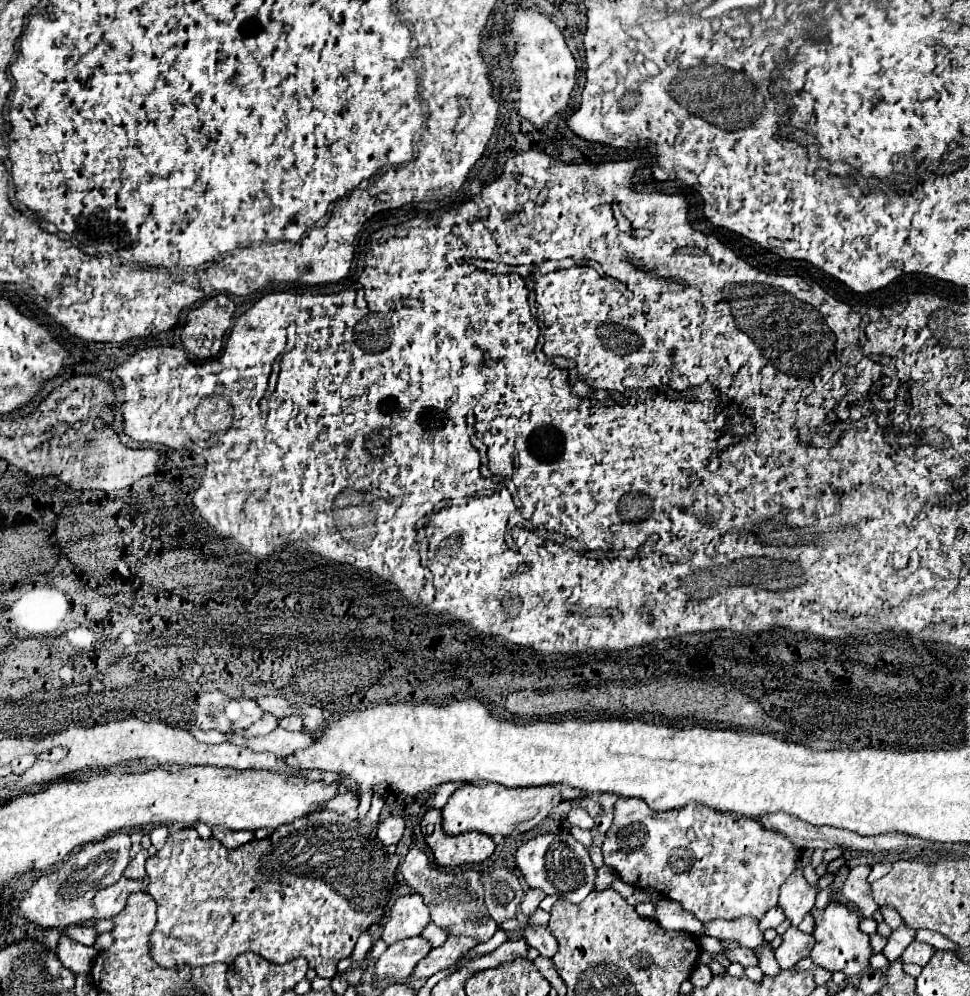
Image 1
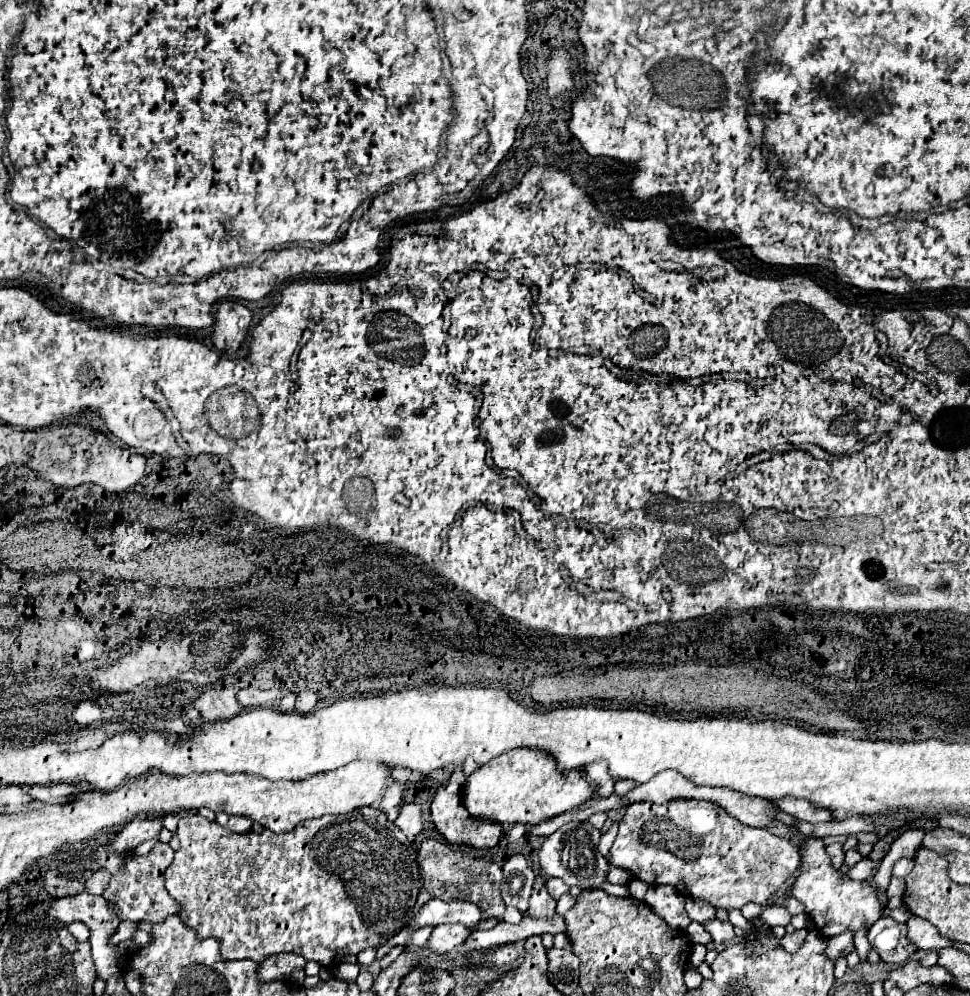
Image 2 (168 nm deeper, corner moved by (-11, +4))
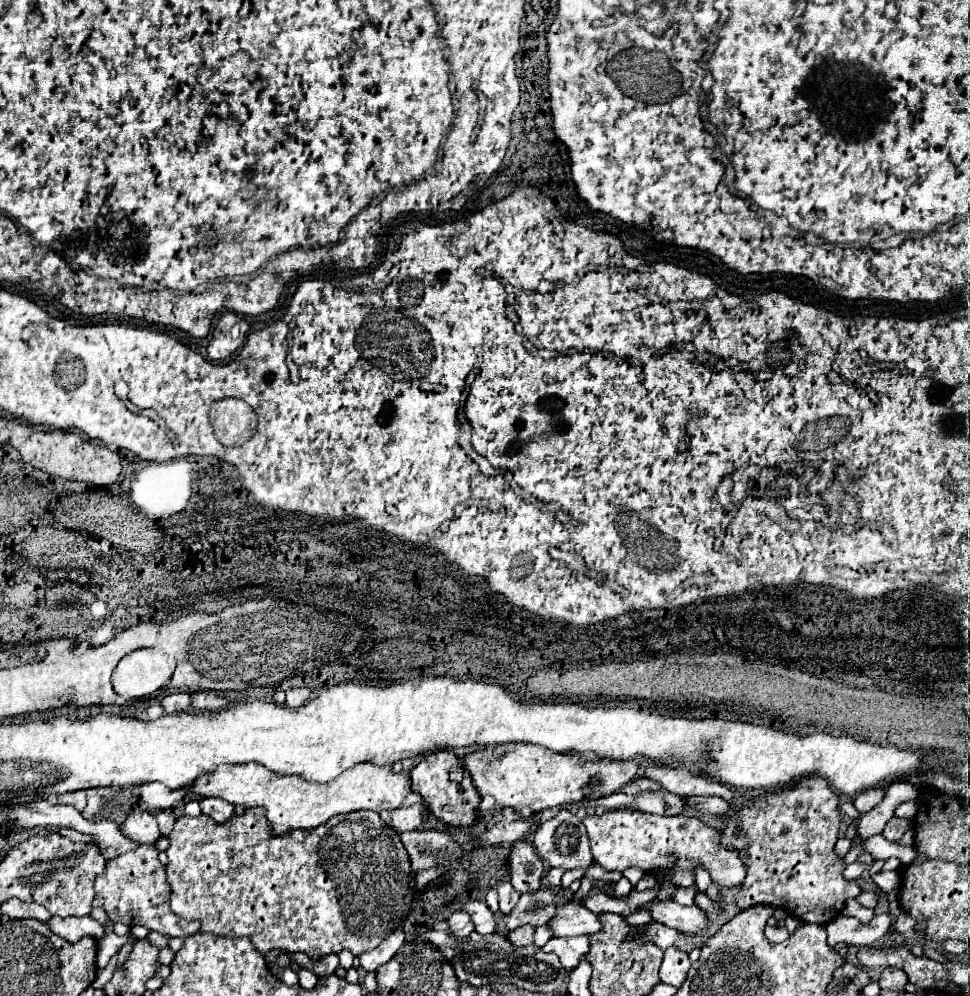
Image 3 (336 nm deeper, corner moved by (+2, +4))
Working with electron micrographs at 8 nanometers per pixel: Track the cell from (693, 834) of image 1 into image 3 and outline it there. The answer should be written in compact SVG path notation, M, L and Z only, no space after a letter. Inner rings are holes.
M613 810L601 816L585 816L583 824L587 828L593 860L607 870L619 870L637 866L643 872L665 872L665 870L685 870L695 868L699 862L709 870L711 880L721 888L741 886L745 878L745 866L735 850L725 850L719 844L721 832L717 828L705 826L697 818L687 816L655 816L639 810Z

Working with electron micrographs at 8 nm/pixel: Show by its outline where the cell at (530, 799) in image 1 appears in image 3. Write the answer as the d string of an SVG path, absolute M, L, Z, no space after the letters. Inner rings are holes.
M509 744L509 746L485 746L473 752L467 752L463 756L463 766L469 770L473 784L477 786L477 792L481 796L493 796L501 806L505 808L513 808L517 812L521 812L523 808L531 808L533 812L541 812L545 808L559 808L559 806L567 806L573 802L581 802L585 798L593 800L593 798L603 798L609 794L619 792L623 786L627 786L629 782L641 778L639 774L639 766L635 762L613 762L613 760L583 760L581 756L575 754L559 754L553 750L545 750L543 746L533 746L533 744Z

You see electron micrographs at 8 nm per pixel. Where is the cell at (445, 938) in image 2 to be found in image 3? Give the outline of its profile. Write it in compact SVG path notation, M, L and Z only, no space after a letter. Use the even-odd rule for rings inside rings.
M455 910L453 914L449 914L449 926L451 926L451 936L455 938L467 938L475 926L473 926L473 920L469 916L469 912L465 910Z

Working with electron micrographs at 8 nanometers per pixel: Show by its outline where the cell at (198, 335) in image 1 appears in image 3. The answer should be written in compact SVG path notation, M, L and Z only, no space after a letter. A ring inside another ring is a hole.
M223 314L215 324L211 342L207 346L207 354L215 362L223 362L231 358L247 340L249 324L239 314Z

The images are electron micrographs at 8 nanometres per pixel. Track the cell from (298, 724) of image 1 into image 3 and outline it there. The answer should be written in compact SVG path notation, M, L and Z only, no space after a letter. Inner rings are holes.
M293 688L293 690L287 690L285 706L289 706L289 708L299 708L299 706L303 706L303 704L309 700L309 694L311 694L309 688Z

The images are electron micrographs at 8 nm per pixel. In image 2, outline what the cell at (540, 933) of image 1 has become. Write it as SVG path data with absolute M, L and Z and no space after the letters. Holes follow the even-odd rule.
M536 876L536 884L530 896L530 906L528 906L528 916L530 918L554 918L554 906L556 900L552 896L548 896L548 892L544 890L544 878Z

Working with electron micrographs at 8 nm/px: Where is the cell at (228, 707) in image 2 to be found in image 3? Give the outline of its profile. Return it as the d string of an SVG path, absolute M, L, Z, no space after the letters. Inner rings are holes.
M175 692L169 694L161 700L161 708L165 714L175 714L175 712L185 712L191 710L191 702L189 702L189 694L187 692Z

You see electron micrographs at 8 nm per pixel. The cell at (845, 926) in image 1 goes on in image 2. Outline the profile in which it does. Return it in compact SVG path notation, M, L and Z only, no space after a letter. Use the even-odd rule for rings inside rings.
M808 836L802 850L802 862L800 862L800 874L792 886L792 894L796 900L800 900L806 908L806 914L812 918L814 926L820 930L824 938L838 936L846 930L858 932L860 928L870 928L882 914L882 906L878 902L876 890L870 882L854 882L842 876L838 870L832 868L830 858L824 850L822 840Z

